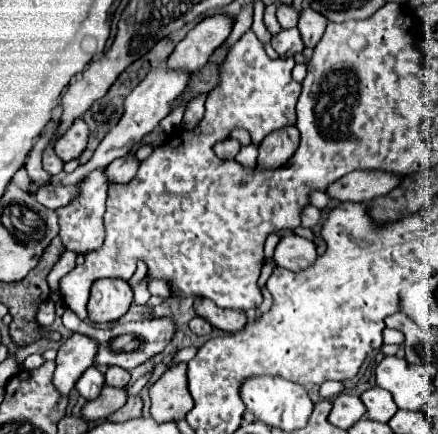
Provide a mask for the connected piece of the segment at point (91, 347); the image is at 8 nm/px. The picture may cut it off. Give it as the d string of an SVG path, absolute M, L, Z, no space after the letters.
M74 333L70 339L66 339L56 357L56 373L54 373L54 385L62 395L68 395L80 375L94 365L94 355L98 353L98 343L92 337Z

